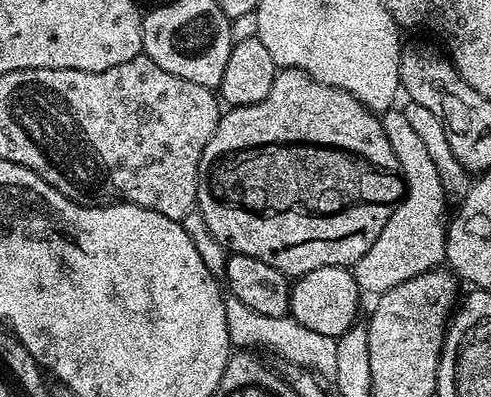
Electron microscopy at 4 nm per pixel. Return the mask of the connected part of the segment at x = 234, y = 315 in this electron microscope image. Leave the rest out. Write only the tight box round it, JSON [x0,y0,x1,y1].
[225,295,336,377]

